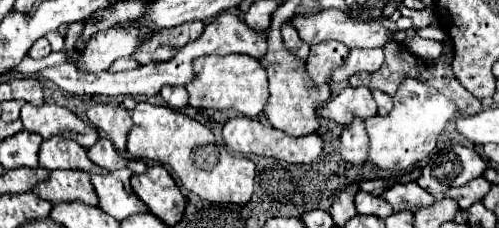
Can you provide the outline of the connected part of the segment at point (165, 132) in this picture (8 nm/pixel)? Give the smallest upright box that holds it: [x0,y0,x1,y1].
[127,103,255,205]

